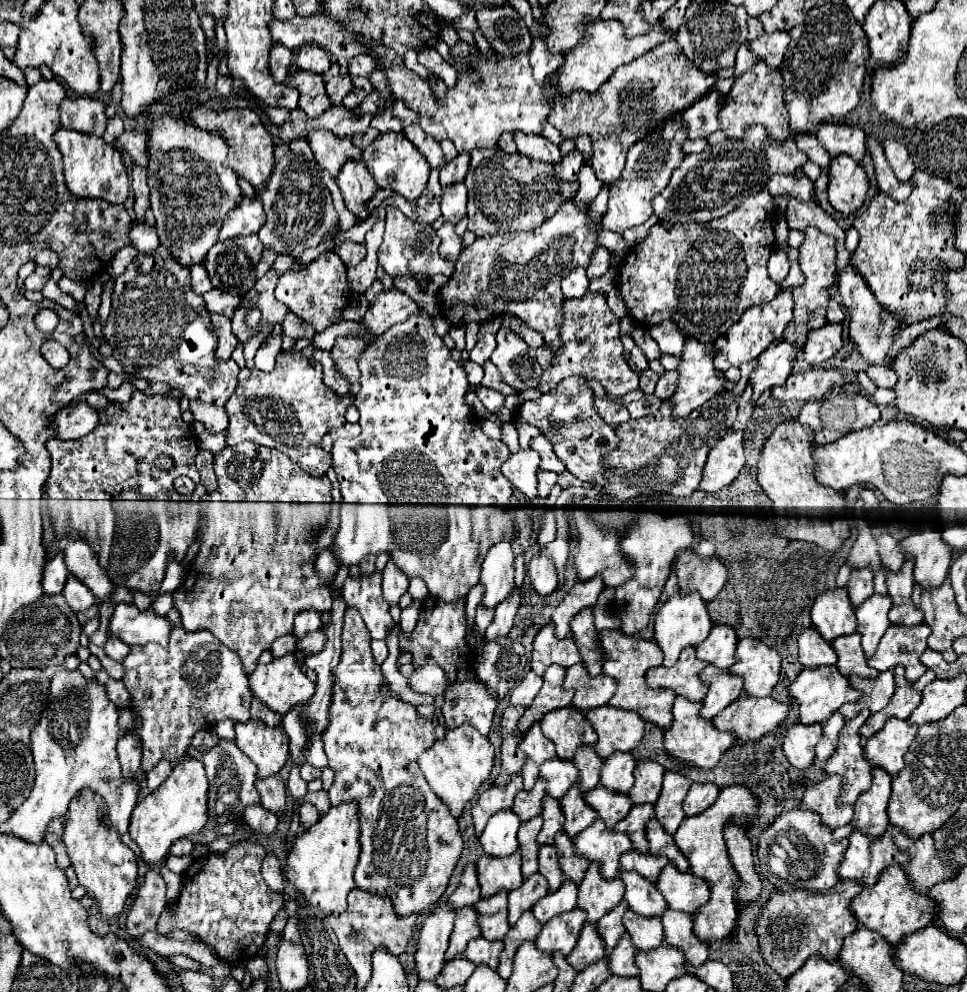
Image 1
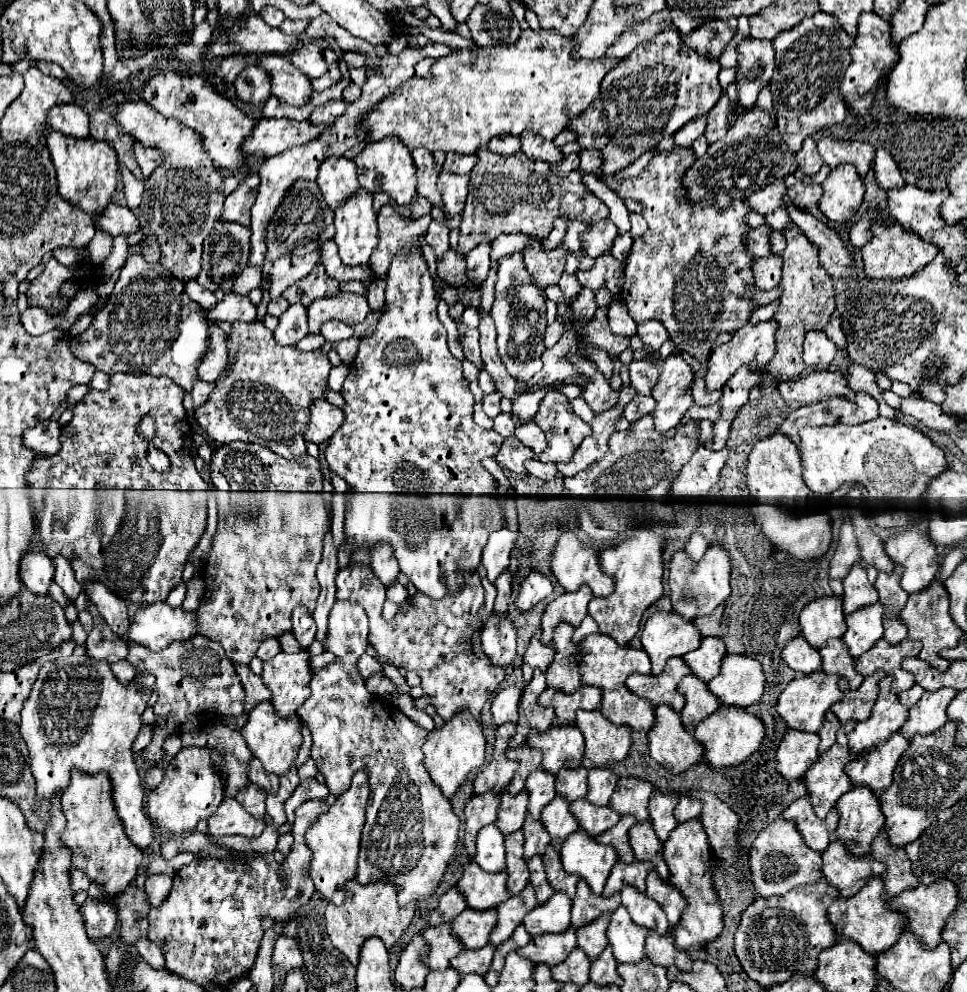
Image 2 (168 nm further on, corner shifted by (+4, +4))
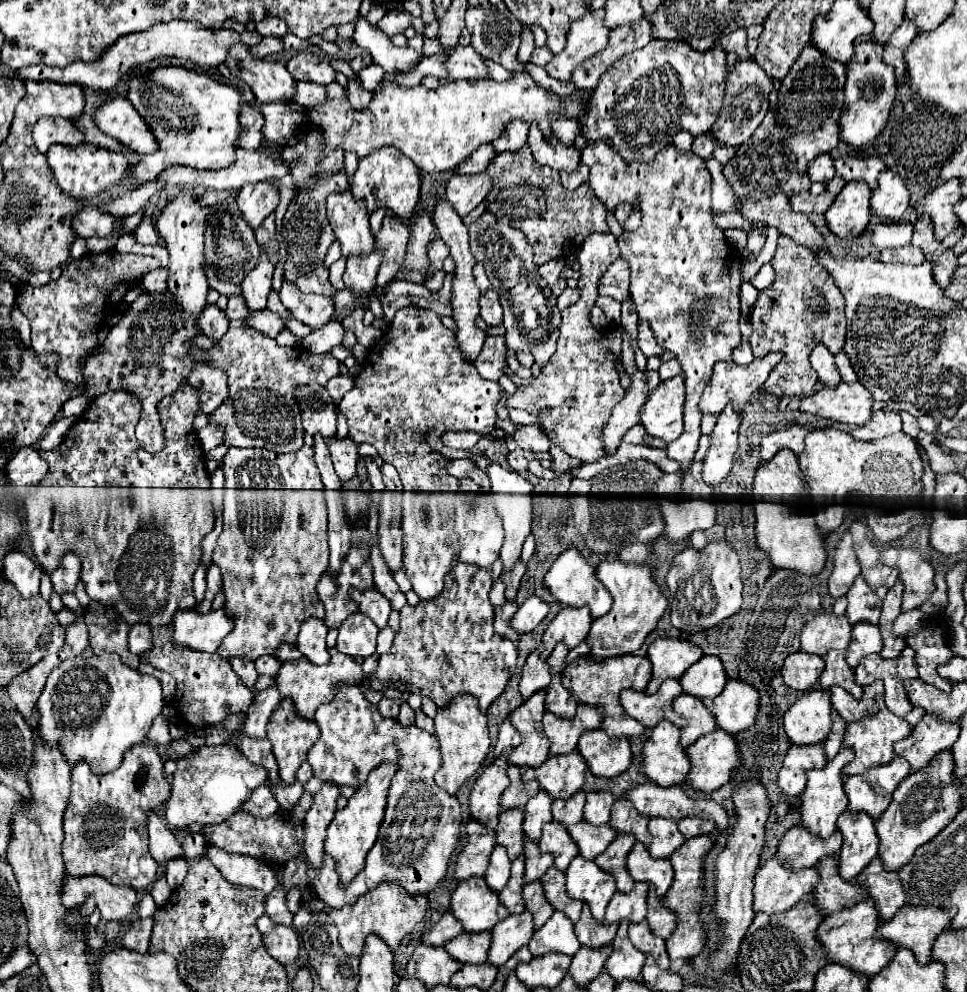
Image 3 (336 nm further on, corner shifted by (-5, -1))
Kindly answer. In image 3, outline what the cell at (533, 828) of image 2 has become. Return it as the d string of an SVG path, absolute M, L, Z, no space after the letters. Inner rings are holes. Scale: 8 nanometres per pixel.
M525 840L523 856L525 856L525 880L527 882L539 880L547 872L547 868L553 866L553 856L545 856L545 852L541 852L537 848L537 842L533 840Z

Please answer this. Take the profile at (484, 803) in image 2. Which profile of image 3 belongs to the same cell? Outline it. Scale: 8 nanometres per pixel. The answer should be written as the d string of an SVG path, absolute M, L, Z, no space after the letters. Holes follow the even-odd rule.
M479 820L467 822L467 844L457 856L455 878L465 880L471 876L483 876L489 866L489 856L495 846L495 832L485 828Z

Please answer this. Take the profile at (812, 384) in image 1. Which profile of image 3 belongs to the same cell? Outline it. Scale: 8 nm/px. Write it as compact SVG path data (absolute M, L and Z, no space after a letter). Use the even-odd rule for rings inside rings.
M839 382L837 388L821 388L813 396L801 398L803 412L849 426L863 426L871 418L871 406L873 396L859 382L855 382L855 388Z

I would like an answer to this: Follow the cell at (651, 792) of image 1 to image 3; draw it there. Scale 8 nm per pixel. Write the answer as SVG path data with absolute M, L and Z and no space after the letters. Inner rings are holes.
M617 798L611 810L611 828L615 828L617 832L631 832L635 834L635 838L639 842L643 842L645 846L649 844L649 830L647 830L647 816L641 816L637 812L637 808L633 808L633 804L629 804L629 800L625 798Z

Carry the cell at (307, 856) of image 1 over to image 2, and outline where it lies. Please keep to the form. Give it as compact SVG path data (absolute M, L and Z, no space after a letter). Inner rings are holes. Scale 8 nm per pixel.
M358 771L352 777L352 785L346 793L342 793L336 803L330 807L326 815L320 815L316 823L312 823L306 831L306 843L314 851L314 859L310 865L310 877L316 885L316 891L322 893L326 903L340 905L344 901L344 885L354 879L360 833L366 821L366 803L370 797L370 787L366 781L366 771Z

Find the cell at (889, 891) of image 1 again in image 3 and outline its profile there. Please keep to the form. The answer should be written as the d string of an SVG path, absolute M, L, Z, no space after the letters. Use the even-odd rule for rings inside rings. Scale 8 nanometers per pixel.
M867 898L859 904L855 904L853 908L847 908L841 912L831 912L817 928L817 938L827 948L829 962L839 962L865 976L875 976L897 954L897 944L889 944L889 940L879 940L877 928L879 928L877 908L873 908L873 900Z

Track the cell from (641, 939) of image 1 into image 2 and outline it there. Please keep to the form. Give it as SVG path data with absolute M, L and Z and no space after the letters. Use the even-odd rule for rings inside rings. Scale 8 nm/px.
M618 907L612 913L610 927L606 931L608 943L612 947L616 963L638 963L644 959L644 939L648 931L644 927L636 927L632 919L628 919L628 911Z

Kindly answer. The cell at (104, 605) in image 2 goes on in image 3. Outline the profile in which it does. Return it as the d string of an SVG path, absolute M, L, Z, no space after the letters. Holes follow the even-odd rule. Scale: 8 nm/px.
M133 624L129 626L129 652L141 654L145 650L153 648L151 644L151 628L145 624Z

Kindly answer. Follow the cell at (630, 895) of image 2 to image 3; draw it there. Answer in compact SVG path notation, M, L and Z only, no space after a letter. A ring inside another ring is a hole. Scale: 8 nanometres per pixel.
M645 920L641 924L629 924L629 938L639 950L643 950L645 954L653 954L661 968L669 968L669 954L665 948L665 940L661 940L659 936L653 936Z

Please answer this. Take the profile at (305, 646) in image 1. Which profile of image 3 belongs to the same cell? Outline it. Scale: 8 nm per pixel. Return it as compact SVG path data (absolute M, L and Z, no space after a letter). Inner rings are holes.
M281 644L281 648L275 652L275 658L283 660L293 660L293 658L301 658L301 652L295 648L295 644Z

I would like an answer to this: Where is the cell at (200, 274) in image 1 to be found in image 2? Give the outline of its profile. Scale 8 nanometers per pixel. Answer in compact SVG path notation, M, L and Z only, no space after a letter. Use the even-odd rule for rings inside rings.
M196 281L186 283L186 293L188 293L188 297L190 297L192 301L196 301L204 311L210 311L210 309L216 305L214 293L208 291L208 289L204 289L204 287L200 287Z

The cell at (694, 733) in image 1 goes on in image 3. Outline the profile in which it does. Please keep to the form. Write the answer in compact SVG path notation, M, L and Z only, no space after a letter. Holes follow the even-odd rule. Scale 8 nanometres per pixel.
M661 720L657 728L653 728L643 744L643 766L641 772L659 784L659 786L675 786L685 782L689 774L689 756L685 748L679 744L681 730L669 720Z

